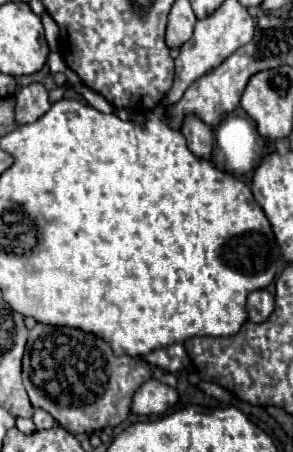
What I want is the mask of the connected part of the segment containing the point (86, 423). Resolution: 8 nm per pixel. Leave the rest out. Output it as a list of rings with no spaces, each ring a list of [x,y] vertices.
[[[36,323],[22,361],[22,381],[32,407],[50,413],[70,433],[94,433],[120,425],[132,407],[136,389],[152,379],[154,365],[142,357],[116,357],[112,347],[92,333]]]

